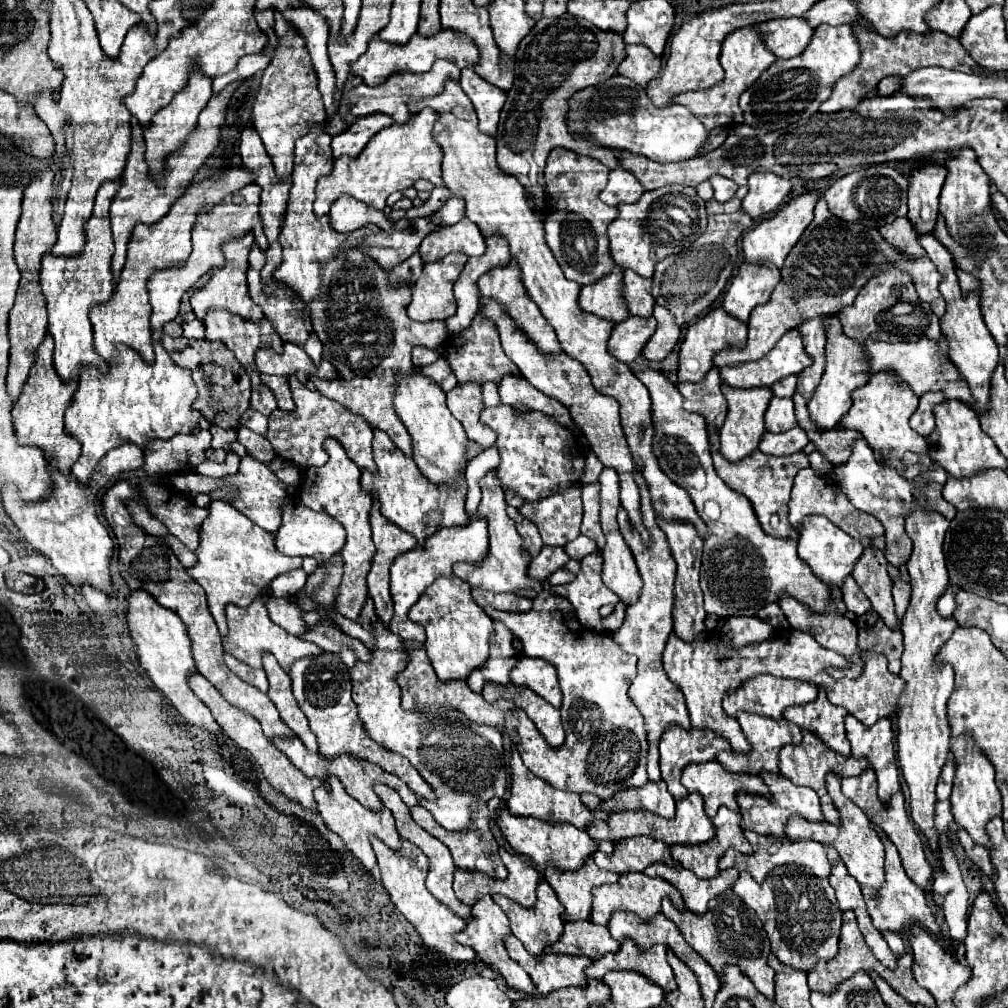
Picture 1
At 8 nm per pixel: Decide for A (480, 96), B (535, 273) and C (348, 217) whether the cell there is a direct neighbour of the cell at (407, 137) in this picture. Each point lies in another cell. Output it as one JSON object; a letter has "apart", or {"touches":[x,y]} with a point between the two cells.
{"A":"apart","B":{"touches":[434,139]},"C":{"touches":[356,199]}}

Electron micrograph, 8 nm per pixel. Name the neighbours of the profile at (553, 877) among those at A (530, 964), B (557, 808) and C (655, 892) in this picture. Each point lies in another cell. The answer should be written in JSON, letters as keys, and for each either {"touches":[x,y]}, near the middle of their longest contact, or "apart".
{"A":"apart","B":"apart","C":{"touches":[594,888]}}

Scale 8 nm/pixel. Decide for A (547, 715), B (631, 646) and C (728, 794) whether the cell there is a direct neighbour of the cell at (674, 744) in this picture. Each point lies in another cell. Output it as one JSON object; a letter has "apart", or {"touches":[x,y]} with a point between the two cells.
{"A":"apart","B":{"touches":[659,741]},"C":{"touches":[685,767]}}

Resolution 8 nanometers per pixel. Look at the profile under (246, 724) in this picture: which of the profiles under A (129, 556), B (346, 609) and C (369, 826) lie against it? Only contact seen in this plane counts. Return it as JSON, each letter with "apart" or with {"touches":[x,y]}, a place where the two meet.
{"A":{"touches":[234,705]},"B":"apart","C":{"touches":[313,795]}}

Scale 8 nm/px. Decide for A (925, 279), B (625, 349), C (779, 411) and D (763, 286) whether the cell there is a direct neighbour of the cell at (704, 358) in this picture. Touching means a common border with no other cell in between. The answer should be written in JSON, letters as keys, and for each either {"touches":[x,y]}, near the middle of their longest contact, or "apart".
{"A":{"touches":[733,344]},"B":"apart","C":"apart","D":{"touches":[733,316]}}

